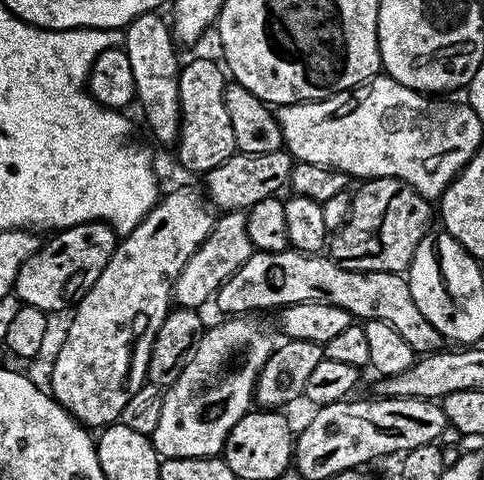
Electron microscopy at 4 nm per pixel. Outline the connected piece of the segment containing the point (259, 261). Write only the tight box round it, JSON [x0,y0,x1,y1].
[216,249,444,355]

